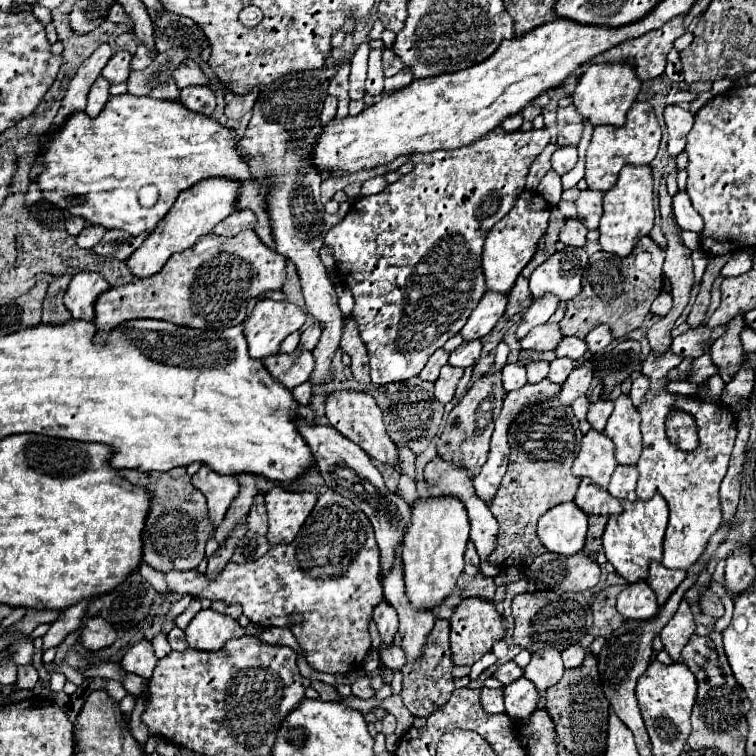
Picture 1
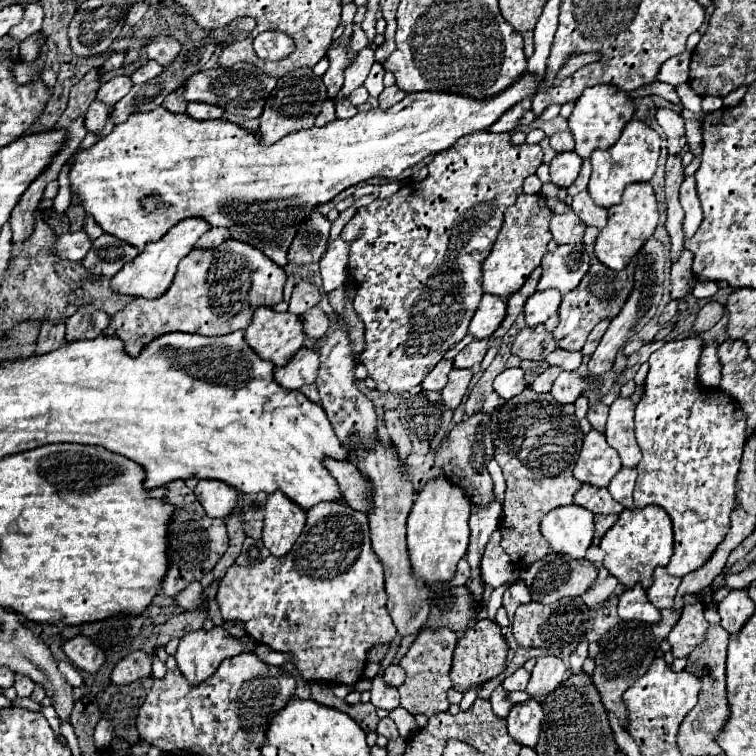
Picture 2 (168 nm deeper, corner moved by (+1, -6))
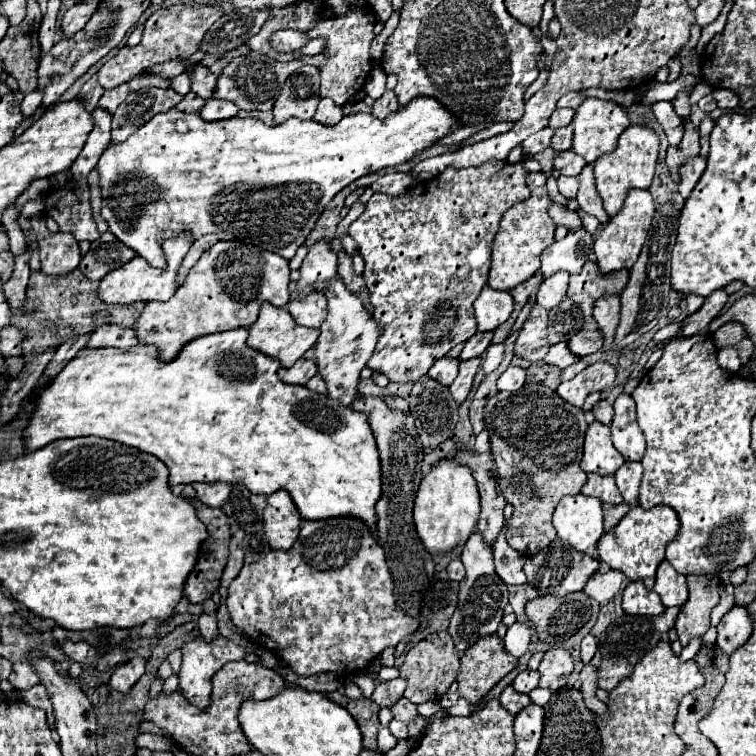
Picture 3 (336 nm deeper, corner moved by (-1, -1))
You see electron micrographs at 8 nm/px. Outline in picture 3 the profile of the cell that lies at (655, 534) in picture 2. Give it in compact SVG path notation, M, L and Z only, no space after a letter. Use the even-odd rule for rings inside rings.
M640 505L630 507L630 511L622 517L622 521L600 537L598 541L600 559L608 563L612 569L622 571L630 581L642 581L648 589L652 589L656 569L664 561L666 545L676 539L678 529L680 523L676 511L668 505L658 505L652 509L642 509Z

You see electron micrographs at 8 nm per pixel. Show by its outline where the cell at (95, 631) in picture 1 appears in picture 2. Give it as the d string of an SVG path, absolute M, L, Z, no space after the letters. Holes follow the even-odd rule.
M76 636L68 642L64 642L64 654L68 656L68 660L84 670L84 672L96 672L102 664L104 664L104 652L100 652L100 648L96 648L86 636Z

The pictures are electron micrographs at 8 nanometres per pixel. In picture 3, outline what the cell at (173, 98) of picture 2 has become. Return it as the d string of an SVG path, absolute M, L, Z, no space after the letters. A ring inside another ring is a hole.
M190 91L188 95L182 97L182 101L176 105L176 109L178 109L178 111L184 111L184 113L198 113L198 111L202 109L202 105L204 105L204 99L198 97L198 95L194 95L194 93Z

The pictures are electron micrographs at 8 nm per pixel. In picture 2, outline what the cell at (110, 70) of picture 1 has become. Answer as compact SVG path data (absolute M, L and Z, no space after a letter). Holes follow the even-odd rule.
M116 76L108 82L104 82L98 90L98 100L104 102L106 106L114 106L118 100L122 100L122 96L126 96L130 92L130 88L134 86L134 82L126 76Z

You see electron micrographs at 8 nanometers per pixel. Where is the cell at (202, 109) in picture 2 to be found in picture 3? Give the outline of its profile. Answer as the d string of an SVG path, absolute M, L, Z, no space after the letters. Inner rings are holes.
M208 99L200 109L200 117L206 121L230 119L230 117L236 117L236 113L238 113L238 107L234 107L234 103L222 103L218 99Z

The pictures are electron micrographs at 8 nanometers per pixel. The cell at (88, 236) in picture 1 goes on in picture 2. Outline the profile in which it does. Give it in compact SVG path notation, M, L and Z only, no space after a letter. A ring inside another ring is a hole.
M84 230L78 232L66 232L62 236L56 238L52 252L62 258L62 260L70 260L70 262L82 262L82 258L88 254L90 248L90 238L86 236Z

